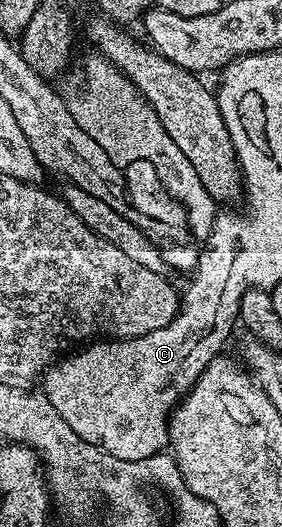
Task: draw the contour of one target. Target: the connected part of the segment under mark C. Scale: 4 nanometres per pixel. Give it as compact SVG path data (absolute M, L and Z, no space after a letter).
M197 268L194 279L196 282L189 287L188 294L183 294L178 316L168 326L138 338L97 339L47 366L42 377L43 396L70 425L74 435L86 439L86 443L94 443L94 447L115 455L117 459L127 461L150 459L150 455L158 455L169 448L170 414L191 391L208 365L225 352L223 349L228 337L224 333L231 331L232 324L237 324L240 300L248 290L240 283L242 273L203 273Z

